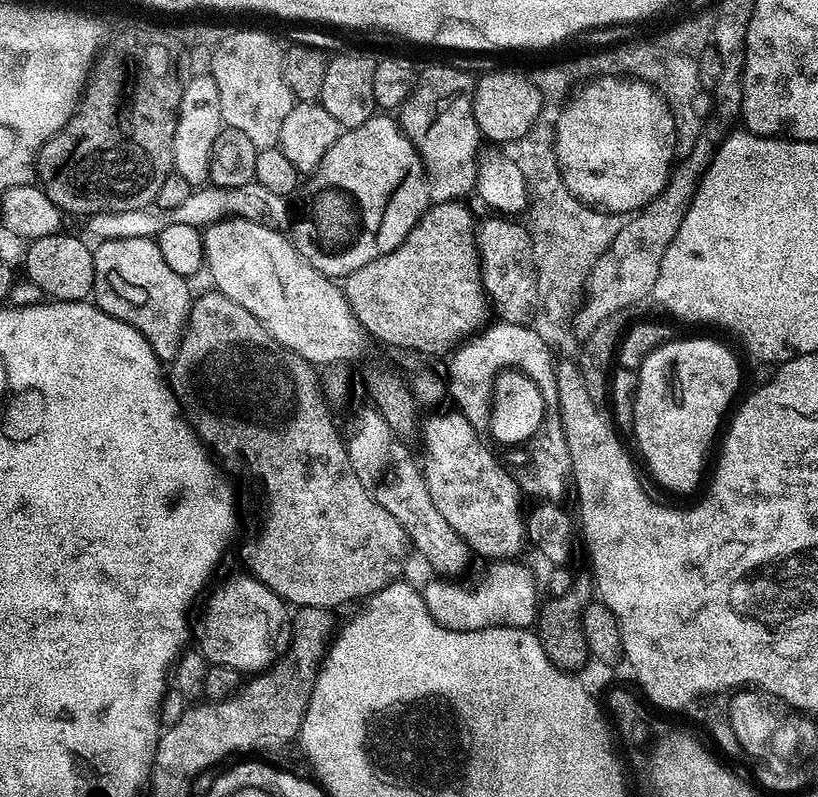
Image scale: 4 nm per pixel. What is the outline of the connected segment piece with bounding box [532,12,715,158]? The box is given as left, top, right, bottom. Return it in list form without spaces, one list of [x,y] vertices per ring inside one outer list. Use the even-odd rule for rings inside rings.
[[[710,12],[697,13],[692,20],[678,23],[656,40],[628,40],[593,51],[588,57],[560,62],[542,68],[532,74],[532,79],[545,96],[567,97],[574,84],[579,85],[601,76],[623,76],[641,80],[658,89],[673,112],[676,126],[676,150],[679,157],[689,156],[703,139],[704,124],[699,112],[694,109],[694,100],[702,89],[700,62],[711,47],[715,15]]]

